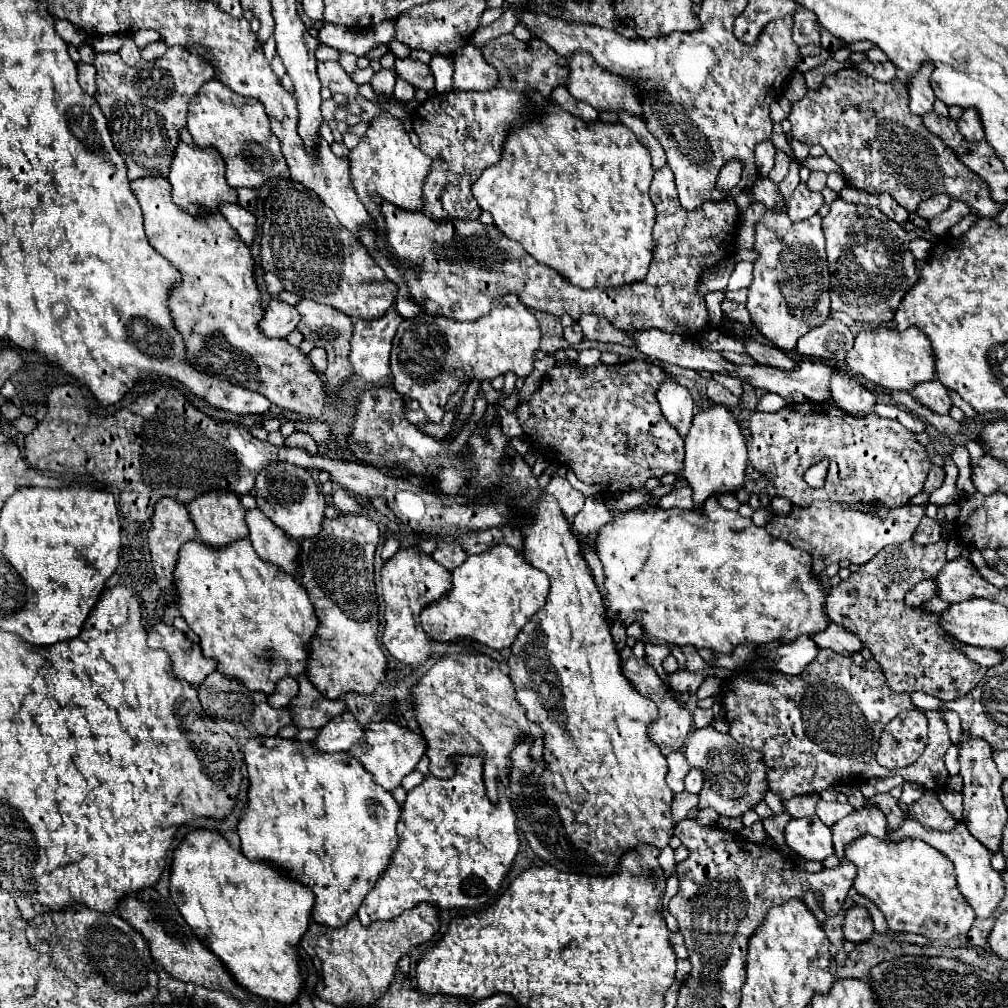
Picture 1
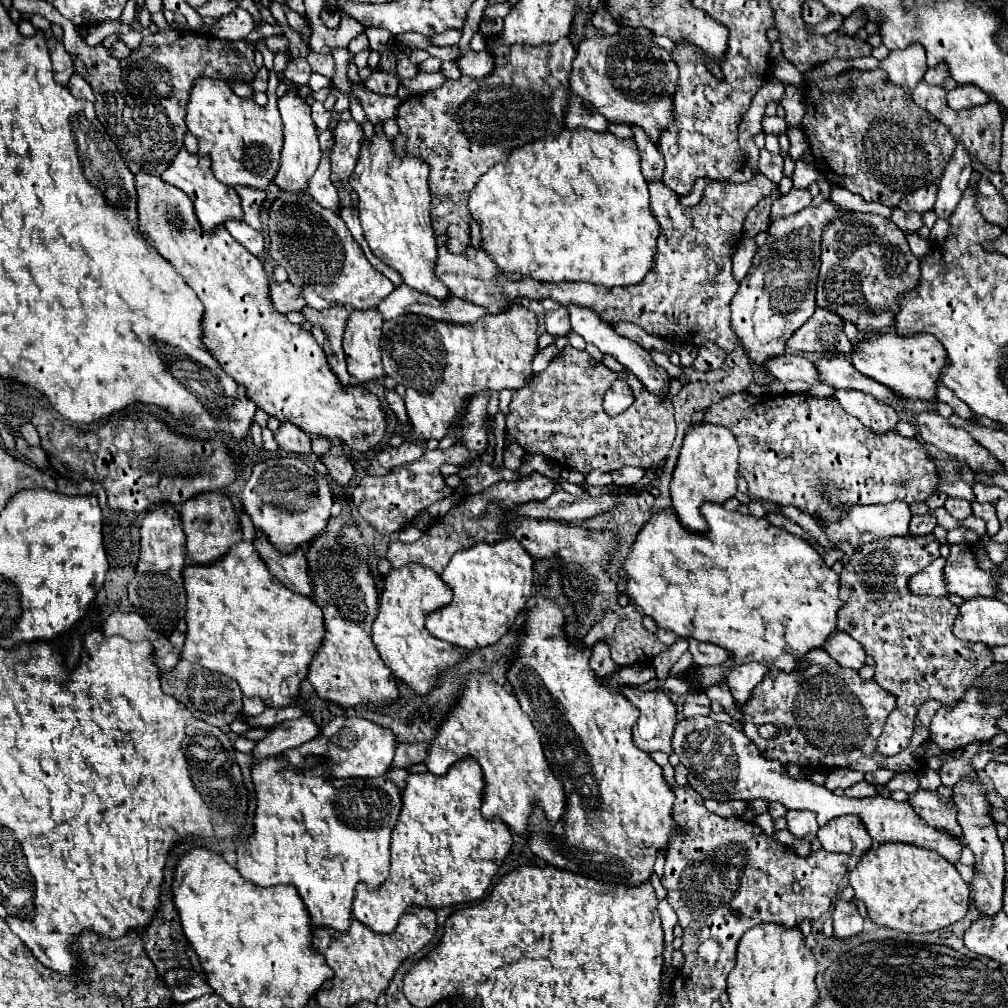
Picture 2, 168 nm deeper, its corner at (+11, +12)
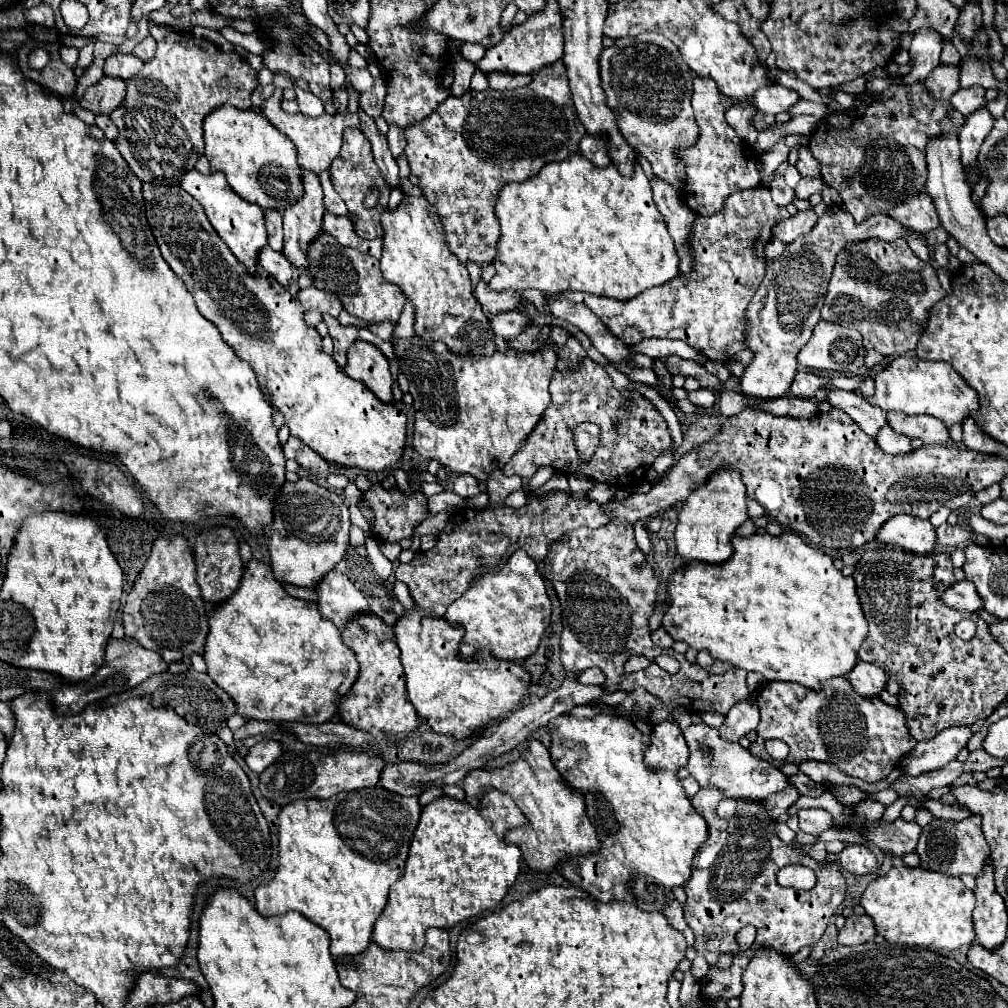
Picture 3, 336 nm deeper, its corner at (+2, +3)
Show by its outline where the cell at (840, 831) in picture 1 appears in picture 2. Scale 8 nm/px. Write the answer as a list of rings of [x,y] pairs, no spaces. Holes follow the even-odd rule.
[[[840,816],[818,830],[818,840],[826,852],[844,852],[850,856],[864,856],[872,846],[872,838],[864,830],[858,816]]]

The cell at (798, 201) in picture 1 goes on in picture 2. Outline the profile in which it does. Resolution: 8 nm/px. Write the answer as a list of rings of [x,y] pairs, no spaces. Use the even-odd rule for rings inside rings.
[[[792,188],[786,196],[780,196],[780,200],[776,200],[772,204],[772,214],[770,218],[784,218],[784,216],[792,216],[804,208],[810,206],[810,192],[808,190],[798,190],[798,188]]]

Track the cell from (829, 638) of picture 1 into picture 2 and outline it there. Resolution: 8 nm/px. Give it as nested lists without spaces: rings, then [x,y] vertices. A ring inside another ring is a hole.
[[[836,630],[832,634],[832,638],[826,642],[826,652],[844,668],[850,668],[854,672],[858,672],[864,662],[866,662],[866,652],[864,648],[854,640],[850,638],[848,634]]]

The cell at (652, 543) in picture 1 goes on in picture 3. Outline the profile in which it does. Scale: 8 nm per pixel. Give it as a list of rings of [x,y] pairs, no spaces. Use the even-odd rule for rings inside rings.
[[[785,531],[779,537],[769,535],[769,533],[753,533],[749,537],[733,535],[731,543],[733,543],[733,555],[727,561],[717,563],[717,565],[693,561],[689,565],[685,563],[683,567],[679,567],[679,569],[675,569],[671,573],[671,577],[667,579],[667,599],[669,599],[669,603],[667,603],[667,609],[665,609],[665,615],[663,615],[665,631],[675,641],[685,641],[685,643],[689,643],[689,647],[693,647],[697,651],[707,649],[715,659],[727,661],[727,663],[731,663],[731,665],[735,665],[739,669],[745,669],[745,671],[757,671],[767,681],[793,681],[793,683],[805,685],[805,687],[809,687],[813,691],[819,691],[819,685],[821,685],[823,679],[837,677],[837,675],[845,677],[855,667],[857,649],[861,647],[861,643],[867,637],[867,621],[863,617],[863,611],[861,611],[861,605],[859,605],[859,597],[855,593],[853,577],[845,577],[839,569],[835,569],[831,555],[823,553],[821,549],[815,549],[815,547],[807,545],[795,531]]]

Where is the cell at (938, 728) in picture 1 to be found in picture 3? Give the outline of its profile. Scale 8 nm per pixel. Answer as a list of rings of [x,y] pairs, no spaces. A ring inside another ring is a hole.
[[[845,677],[827,679],[819,691],[809,691],[799,683],[772,681],[759,691],[758,699],[761,721],[757,741],[751,743],[749,751],[777,767],[783,761],[775,761],[765,753],[765,739],[783,739],[789,745],[791,751],[785,761],[797,765],[807,759],[833,763],[845,775],[859,777],[867,783],[885,779],[901,757],[917,747],[901,709],[883,703],[879,697],[857,695]]]

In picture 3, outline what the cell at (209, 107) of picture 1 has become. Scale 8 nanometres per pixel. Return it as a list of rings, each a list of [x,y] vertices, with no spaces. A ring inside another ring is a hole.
[[[223,105],[213,109],[205,121],[203,121],[203,131],[205,131],[205,157],[211,163],[211,171],[223,171],[227,177],[229,187],[245,201],[255,203],[263,209],[285,209],[293,199],[301,197],[301,167],[297,165],[297,149],[293,141],[283,135],[277,127],[269,123],[265,115],[255,115],[257,111],[241,111],[231,105]]]

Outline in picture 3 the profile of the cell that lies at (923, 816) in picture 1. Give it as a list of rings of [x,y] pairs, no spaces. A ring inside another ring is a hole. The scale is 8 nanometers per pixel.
[[[973,815],[957,823],[935,819],[931,825],[925,827],[917,845],[917,853],[925,861],[927,869],[941,871],[953,877],[961,877],[963,873],[979,875],[981,867],[985,865],[985,859],[989,857],[989,845],[985,843],[985,835],[981,831],[981,815]]]

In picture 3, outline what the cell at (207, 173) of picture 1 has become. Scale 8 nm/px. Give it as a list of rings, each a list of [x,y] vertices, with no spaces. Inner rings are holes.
[[[197,169],[187,171],[179,185],[203,205],[207,219],[211,221],[211,225],[219,233],[219,237],[227,243],[227,247],[233,251],[233,255],[249,271],[255,271],[257,253],[261,247],[267,245],[267,231],[265,231],[261,207],[253,207],[253,203],[245,203],[245,199],[241,199],[239,195],[233,195],[233,191],[229,191],[229,185],[225,183],[225,175],[221,175],[219,171],[209,173],[209,175],[201,175]]]

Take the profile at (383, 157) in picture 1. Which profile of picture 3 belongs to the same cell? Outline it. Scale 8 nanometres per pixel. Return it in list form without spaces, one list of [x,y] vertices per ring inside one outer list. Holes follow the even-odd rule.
[[[405,195],[397,209],[381,213],[383,227],[383,277],[401,287],[415,305],[415,331],[425,341],[443,341],[461,355],[485,355],[495,351],[493,331],[479,307],[465,265],[445,247],[443,227],[433,205],[423,197]]]

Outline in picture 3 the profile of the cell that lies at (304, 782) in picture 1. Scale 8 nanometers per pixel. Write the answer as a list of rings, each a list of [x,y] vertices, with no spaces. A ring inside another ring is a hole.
[[[369,787],[369,789],[359,789],[359,791],[345,791],[339,793],[327,801],[323,799],[301,799],[301,801],[293,801],[281,807],[277,819],[279,819],[279,869],[275,871],[273,879],[265,885],[259,885],[255,889],[255,907],[263,917],[271,917],[271,915],[283,915],[287,911],[299,911],[303,913],[307,919],[311,919],[313,923],[317,923],[319,927],[323,927],[329,935],[331,935],[331,955],[337,961],[341,955],[357,955],[361,951],[367,949],[369,941],[371,941],[371,927],[375,923],[375,919],[379,917],[379,913],[383,911],[385,903],[387,903],[387,893],[389,887],[397,881],[399,873],[403,871],[405,859],[407,859],[407,851],[409,851],[409,843],[413,839],[413,831],[419,823],[419,813],[421,813],[421,805],[417,803],[417,797],[403,797],[399,793],[387,791],[383,787]]]

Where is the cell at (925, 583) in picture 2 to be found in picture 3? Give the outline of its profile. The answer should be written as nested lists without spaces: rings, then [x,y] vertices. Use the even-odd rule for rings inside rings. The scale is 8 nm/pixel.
[[[957,581],[955,585],[947,587],[941,593],[941,601],[947,607],[953,607],[957,611],[977,611],[981,609],[981,599],[969,581]]]

